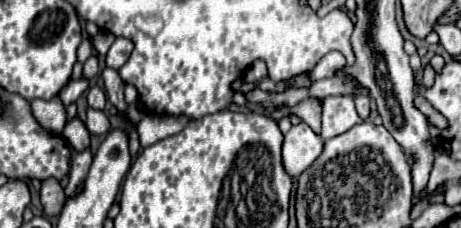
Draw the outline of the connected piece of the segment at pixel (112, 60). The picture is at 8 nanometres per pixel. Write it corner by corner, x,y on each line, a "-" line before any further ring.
117,37
113,41
113,45
109,47
109,51
107,51
107,57
105,57
107,67
119,69
129,59
131,51
133,51
133,43
129,39
125,39
125,37

